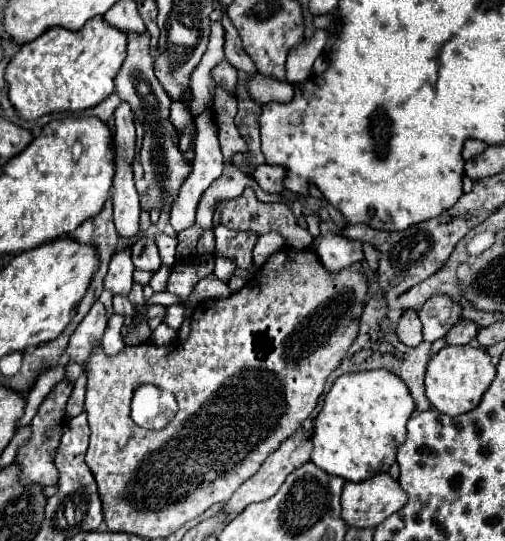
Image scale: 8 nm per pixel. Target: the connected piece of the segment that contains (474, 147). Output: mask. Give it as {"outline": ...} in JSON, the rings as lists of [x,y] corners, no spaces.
{"outline":[[[468,139],[468,141],[464,143],[462,157],[468,161],[468,159],[472,159],[474,155],[478,155],[480,151],[484,151],[484,147],[486,147],[486,143],[484,143],[484,141],[478,141],[478,139]]]}

